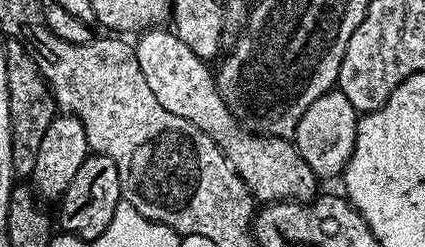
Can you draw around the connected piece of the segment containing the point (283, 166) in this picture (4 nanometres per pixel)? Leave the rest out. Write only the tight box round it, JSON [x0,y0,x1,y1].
[135,27,319,203]

